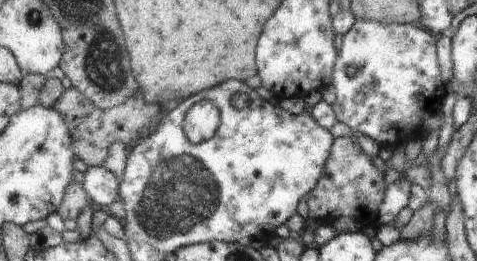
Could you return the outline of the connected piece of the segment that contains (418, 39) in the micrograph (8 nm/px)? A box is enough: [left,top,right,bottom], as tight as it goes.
[331,20,448,147]

